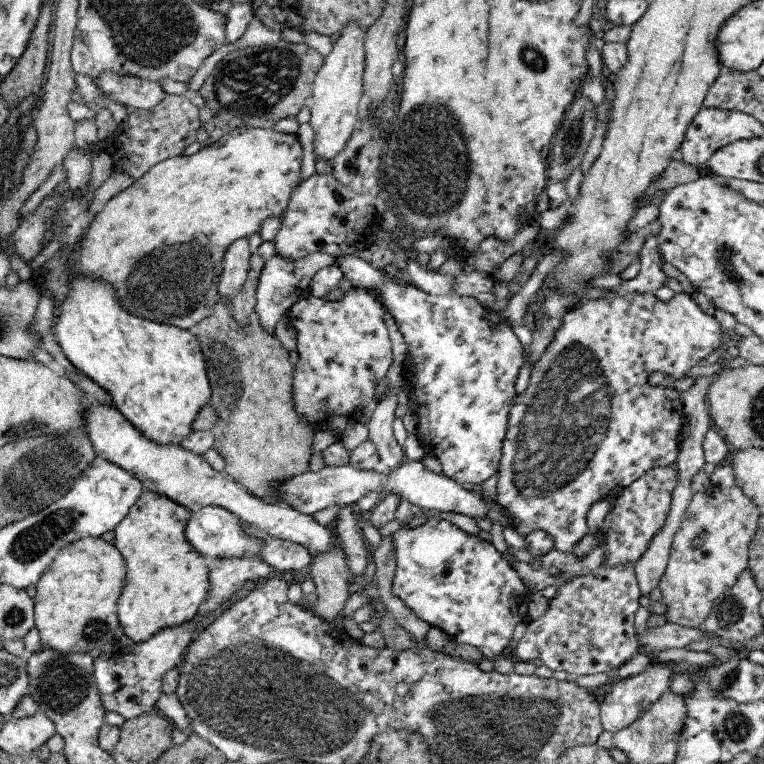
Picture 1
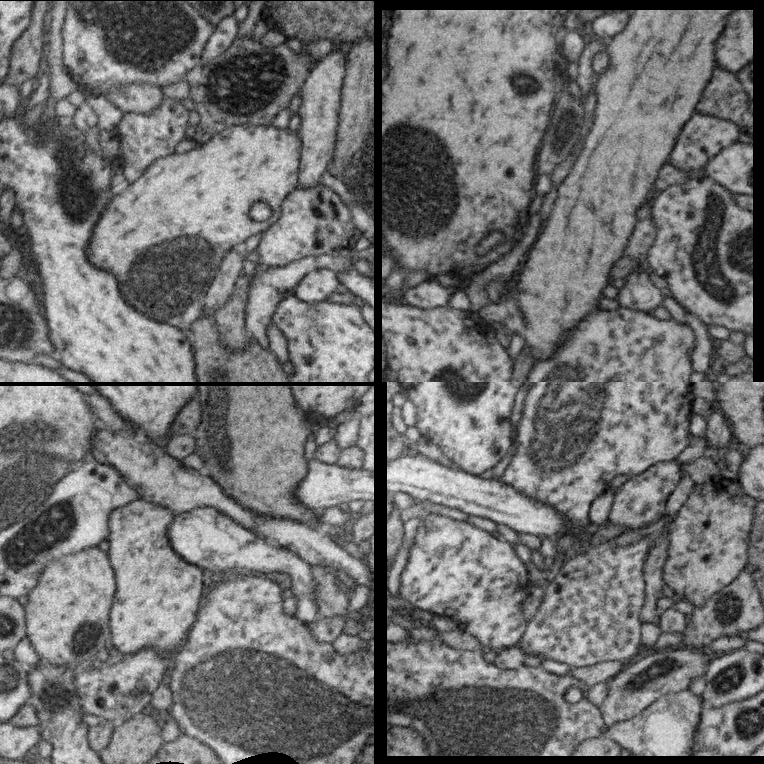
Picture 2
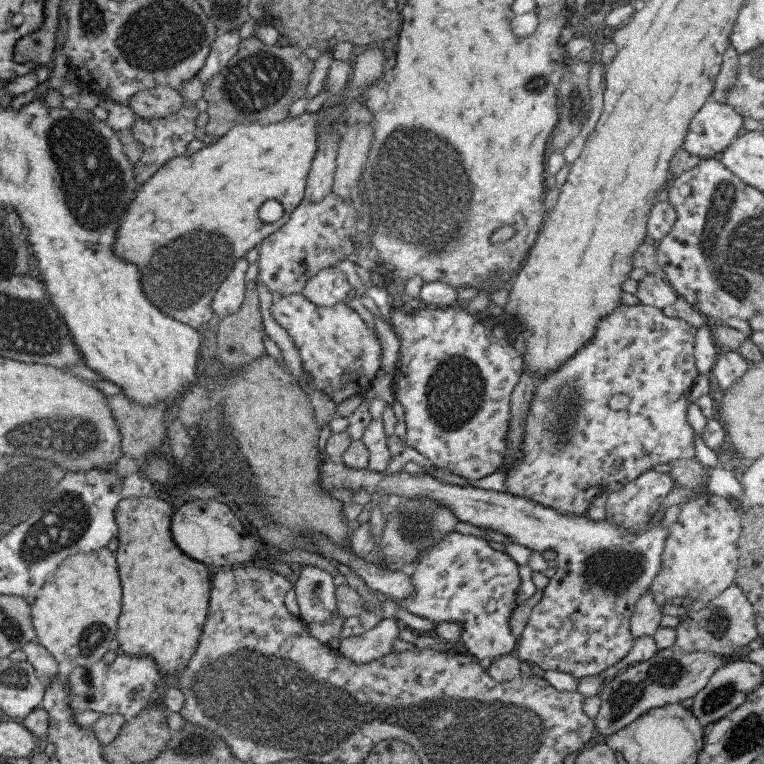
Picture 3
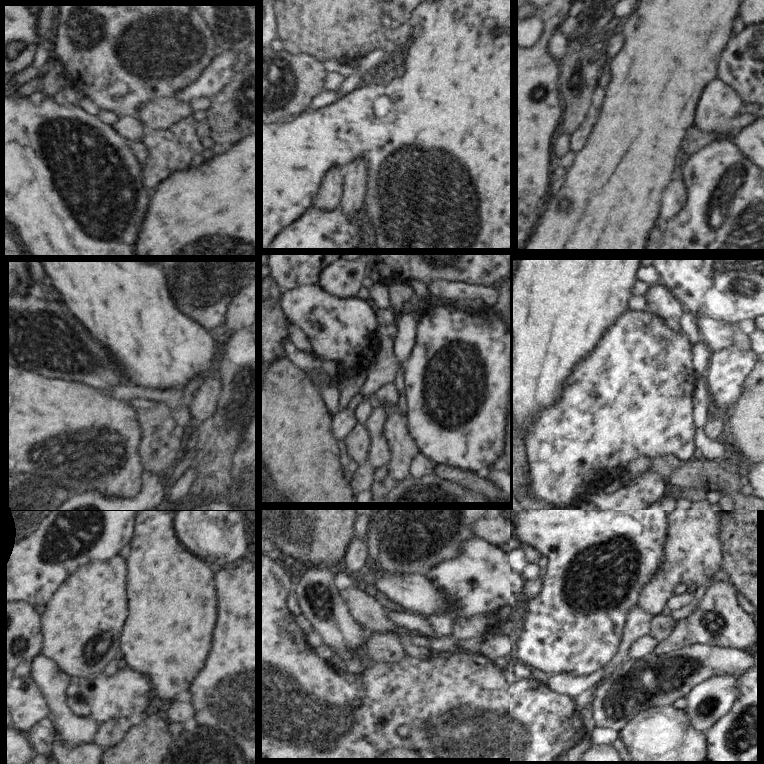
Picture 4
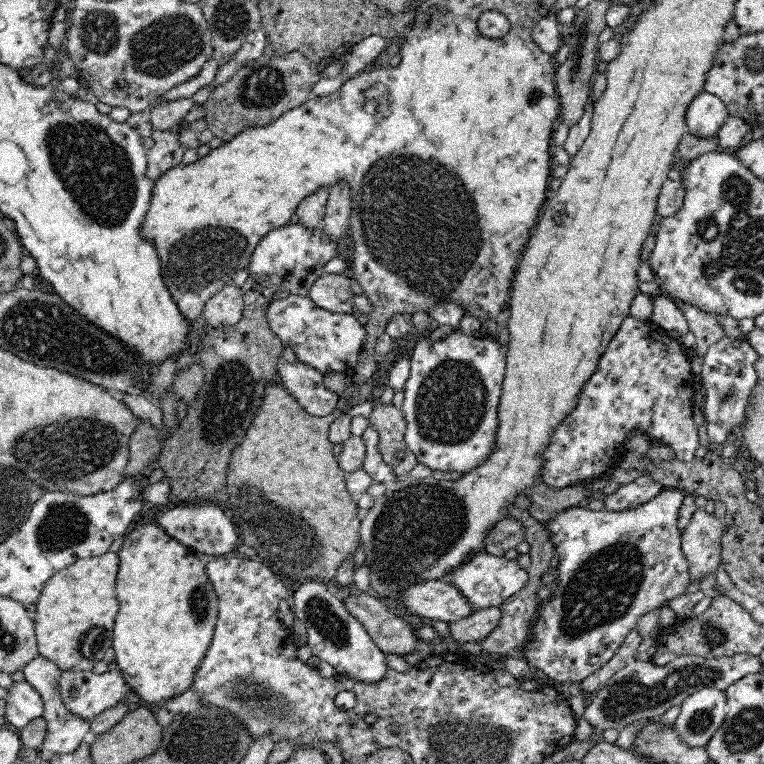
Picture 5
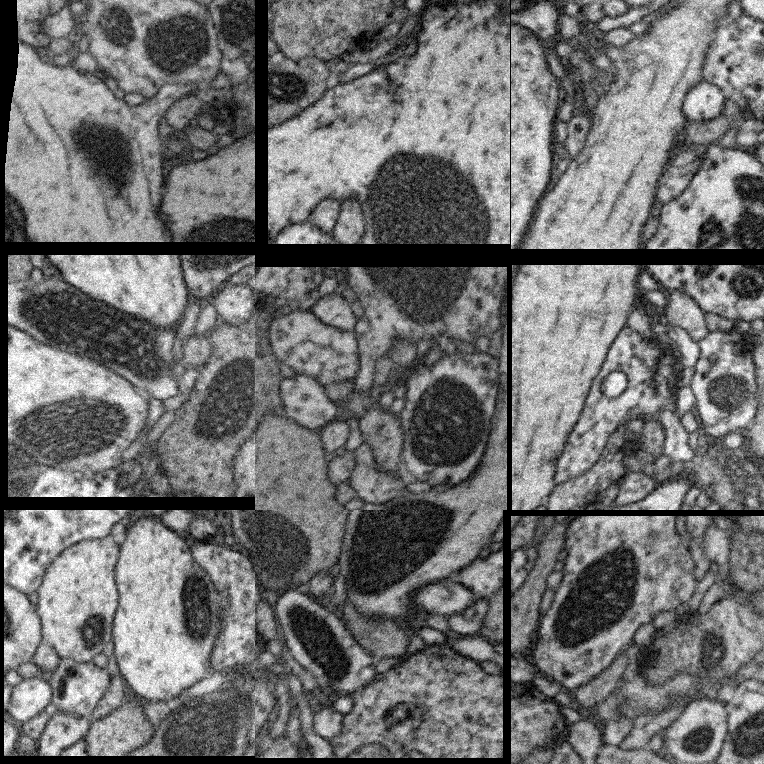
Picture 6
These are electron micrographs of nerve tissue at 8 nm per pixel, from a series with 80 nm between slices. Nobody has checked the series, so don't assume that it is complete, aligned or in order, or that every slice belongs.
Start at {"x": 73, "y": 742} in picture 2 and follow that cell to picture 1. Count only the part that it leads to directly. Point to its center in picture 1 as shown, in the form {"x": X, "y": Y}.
{"x": 64, "y": 685}

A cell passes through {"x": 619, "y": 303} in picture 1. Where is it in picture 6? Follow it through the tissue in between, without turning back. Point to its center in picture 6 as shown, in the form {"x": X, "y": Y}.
{"x": 650, "y": 395}

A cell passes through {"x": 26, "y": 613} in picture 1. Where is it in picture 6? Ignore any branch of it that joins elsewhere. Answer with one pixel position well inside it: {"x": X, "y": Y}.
{"x": 8, "y": 629}

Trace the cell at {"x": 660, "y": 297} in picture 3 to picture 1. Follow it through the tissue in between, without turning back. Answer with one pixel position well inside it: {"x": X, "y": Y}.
{"x": 651, "y": 276}

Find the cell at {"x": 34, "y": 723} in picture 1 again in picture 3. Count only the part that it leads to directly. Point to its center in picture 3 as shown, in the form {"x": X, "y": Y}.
{"x": 13, "y": 739}

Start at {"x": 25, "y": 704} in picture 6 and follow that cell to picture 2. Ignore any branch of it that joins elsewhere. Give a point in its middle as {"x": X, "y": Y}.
{"x": 2, "y": 686}

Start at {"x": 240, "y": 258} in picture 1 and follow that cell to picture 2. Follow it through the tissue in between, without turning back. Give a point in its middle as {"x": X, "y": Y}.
{"x": 218, "y": 293}

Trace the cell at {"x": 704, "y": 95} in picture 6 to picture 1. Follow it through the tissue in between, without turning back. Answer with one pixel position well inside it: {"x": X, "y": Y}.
{"x": 709, "y": 129}

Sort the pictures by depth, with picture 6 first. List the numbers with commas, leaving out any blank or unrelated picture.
6, 5, 4, 3, 2, 1

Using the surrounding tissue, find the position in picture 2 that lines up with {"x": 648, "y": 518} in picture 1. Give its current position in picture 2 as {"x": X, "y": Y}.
{"x": 653, "y": 510}

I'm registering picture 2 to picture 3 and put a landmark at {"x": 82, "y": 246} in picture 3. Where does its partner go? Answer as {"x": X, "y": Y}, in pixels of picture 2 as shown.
{"x": 73, "y": 247}

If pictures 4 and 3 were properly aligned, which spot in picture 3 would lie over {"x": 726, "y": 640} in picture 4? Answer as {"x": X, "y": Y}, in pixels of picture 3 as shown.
{"x": 729, "y": 646}

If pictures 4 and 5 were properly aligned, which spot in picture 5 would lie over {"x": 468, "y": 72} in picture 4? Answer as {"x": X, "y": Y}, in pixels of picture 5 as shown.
{"x": 464, "y": 61}

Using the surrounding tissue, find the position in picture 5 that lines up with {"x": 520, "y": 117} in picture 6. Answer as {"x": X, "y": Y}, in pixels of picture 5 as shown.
{"x": 520, "y": 130}

